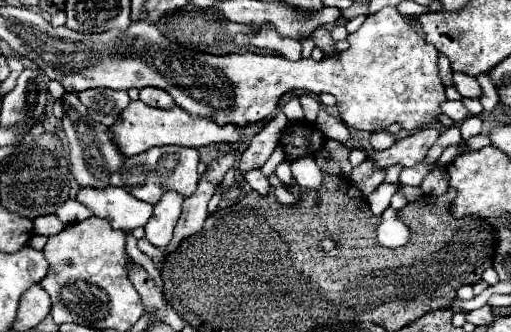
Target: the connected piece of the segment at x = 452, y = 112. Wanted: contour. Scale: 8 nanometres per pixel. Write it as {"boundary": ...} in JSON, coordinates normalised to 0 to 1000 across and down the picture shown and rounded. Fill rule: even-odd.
{"boundary":[[[871,304],[871,310],[863,316],[863,328],[867,328],[867,340],[871,340],[875,352],[883,352],[890,370],[902,370],[902,364],[910,364],[910,358],[918,352],[918,334],[910,328],[910,316],[906,316],[902,304]]]}

